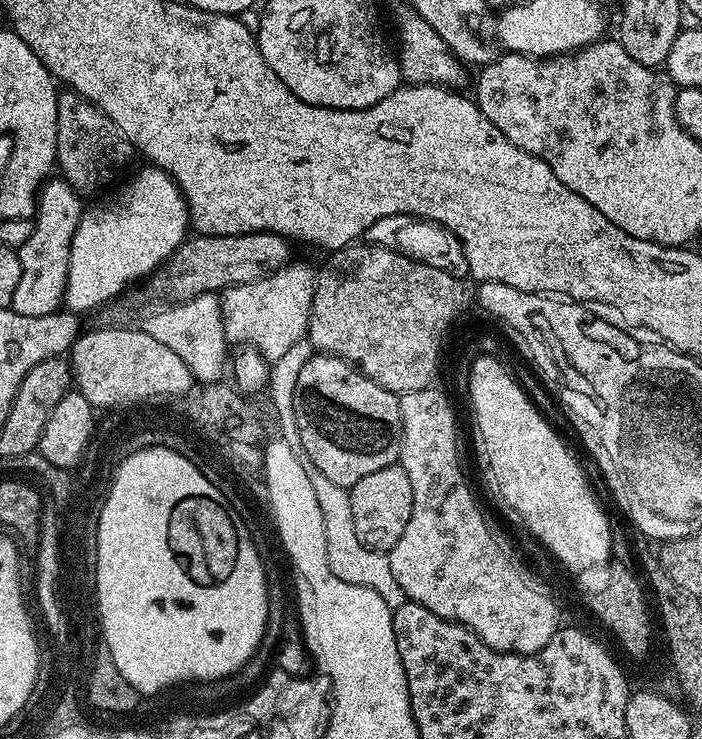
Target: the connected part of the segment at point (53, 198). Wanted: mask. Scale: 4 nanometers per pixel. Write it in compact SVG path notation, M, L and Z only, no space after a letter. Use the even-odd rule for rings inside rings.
M52 178L41 187L34 213L34 234L18 249L22 278L14 290L12 308L23 316L41 316L57 311L64 304L74 234L82 215L81 197L63 178Z

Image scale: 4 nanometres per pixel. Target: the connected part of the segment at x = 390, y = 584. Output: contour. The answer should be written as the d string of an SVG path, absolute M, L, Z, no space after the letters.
M314 467L308 468L308 477L310 486L314 486L314 498L318 498L318 510L322 510L322 522L326 530L326 556L334 578L342 578L342 582L350 582L354 586L366 586L370 590L374 590L374 594L382 594L382 602L386 602L393 610L405 604L404 591L402 586L398 586L398 578L394 576L394 570L390 570L387 555L370 550L362 542L358 542L358 534L354 530L354 514L350 514L349 489L334 486L334 482L330 482L330 478L326 478L326 474L322 474Z

